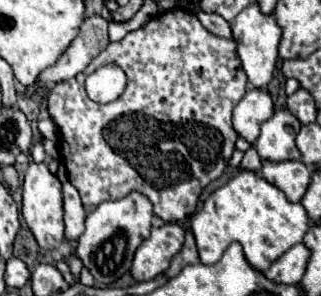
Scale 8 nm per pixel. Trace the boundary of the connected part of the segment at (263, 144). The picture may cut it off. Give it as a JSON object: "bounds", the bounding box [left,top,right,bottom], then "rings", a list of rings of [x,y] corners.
{"bounds":[255,110,301,160],"rings":[[[275,110],[275,114],[261,124],[261,134],[255,140],[255,150],[261,160],[301,160],[301,152],[295,146],[295,136],[301,130],[301,122],[287,110]]]}

